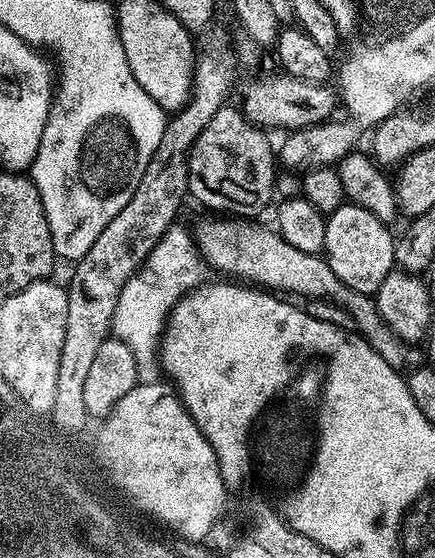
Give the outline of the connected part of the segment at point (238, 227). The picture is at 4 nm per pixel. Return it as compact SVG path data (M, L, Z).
M237 216L213 217L217 218L203 219L195 229L197 249L208 265L210 262L215 269L225 273L222 275L256 284L269 292L280 292L285 296L302 294L305 298L330 298L335 305L342 306L349 313L356 333L366 338L379 356L391 363L401 364L405 358L406 343L384 322L376 301L370 295L355 292L355 288L347 288L347 284L343 284L343 280L331 272L329 263L321 254L308 254L299 252L299 248L291 248L291 244L287 244L287 240L283 240L276 229L269 227L268 230L257 223L260 221L242 220Z

